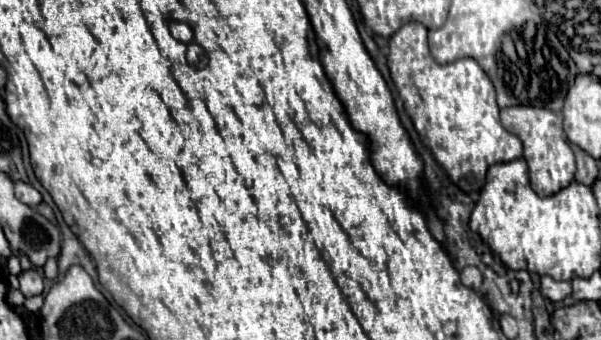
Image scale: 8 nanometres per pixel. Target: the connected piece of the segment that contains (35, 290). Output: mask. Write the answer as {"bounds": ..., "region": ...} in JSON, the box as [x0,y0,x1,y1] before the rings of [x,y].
{"bounds":[19,270,43,298],"region":[[[27,270],[19,274],[19,284],[21,284],[21,292],[25,298],[29,296],[37,296],[43,292],[43,276],[37,270]]]}

